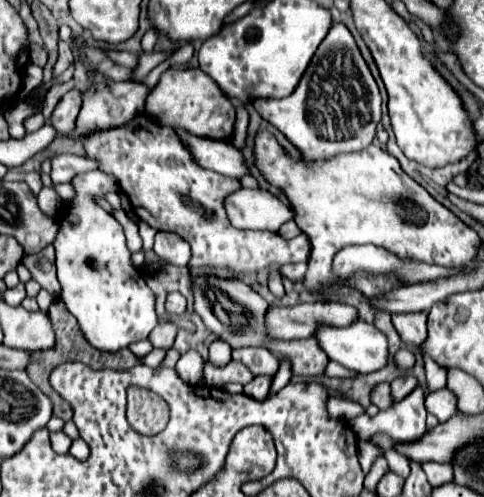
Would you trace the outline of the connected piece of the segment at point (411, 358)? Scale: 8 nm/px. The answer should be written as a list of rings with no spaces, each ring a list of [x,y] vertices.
[[[402,348],[395,354],[394,360],[400,369],[411,369],[415,364],[415,355]]]

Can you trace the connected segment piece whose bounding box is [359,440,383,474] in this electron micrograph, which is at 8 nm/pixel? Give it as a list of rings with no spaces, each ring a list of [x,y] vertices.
[[[361,440],[361,442],[359,442],[359,462],[361,462],[361,468],[363,468],[365,474],[369,474],[371,464],[373,464],[375,458],[381,456],[381,454],[383,454],[383,452],[381,452],[377,446],[373,446],[371,442],[367,442],[367,440]]]

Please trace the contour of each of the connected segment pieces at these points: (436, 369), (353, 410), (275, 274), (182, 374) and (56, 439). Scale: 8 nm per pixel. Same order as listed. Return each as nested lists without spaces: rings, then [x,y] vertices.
[[[425,356],[425,371],[427,388],[430,392],[435,392],[435,390],[445,388],[445,382],[447,382],[447,371],[445,368],[435,364],[429,356]]]
[[[331,396],[329,402],[327,402],[327,410],[331,414],[331,418],[337,418],[337,420],[353,420],[355,416],[363,414],[363,406],[349,400],[349,398],[337,398],[337,396]]]
[[[269,270],[268,287],[272,294],[280,298],[284,295],[284,286],[281,274],[278,270]]]
[[[189,350],[179,358],[179,362],[175,364],[175,370],[183,382],[197,384],[201,380],[201,364],[203,364],[203,358],[195,350]]]
[[[59,430],[59,432],[53,432],[51,434],[51,446],[57,454],[67,454],[69,452],[69,446],[71,446],[71,438]]]

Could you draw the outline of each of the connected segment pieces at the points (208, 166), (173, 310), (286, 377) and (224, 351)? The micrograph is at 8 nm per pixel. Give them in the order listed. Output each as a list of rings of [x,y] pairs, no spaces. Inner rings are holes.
[[[173,128],[175,134],[181,138],[181,142],[189,148],[193,162],[199,164],[205,170],[213,170],[223,176],[231,178],[241,178],[247,176],[249,170],[243,164],[241,152],[225,140],[207,140],[207,138],[197,138],[195,134],[187,132],[185,128]]]
[[[173,292],[167,296],[167,302],[165,302],[165,308],[169,314],[183,314],[185,312],[185,298],[179,294],[179,292]]]
[[[279,360],[279,370],[271,382],[271,394],[279,392],[283,386],[287,386],[289,380],[291,380],[291,364],[287,360]]]
[[[215,340],[209,346],[209,360],[217,366],[225,366],[227,362],[231,362],[231,346],[225,344],[223,340]]]

